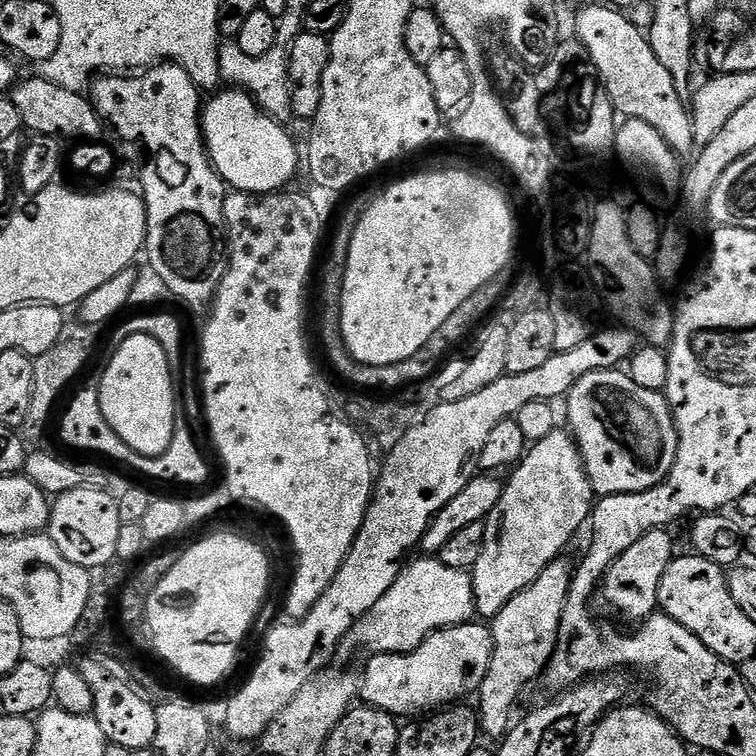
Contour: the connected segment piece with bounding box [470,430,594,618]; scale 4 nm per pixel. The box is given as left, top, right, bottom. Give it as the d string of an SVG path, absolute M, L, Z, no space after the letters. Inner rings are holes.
M557 430L535 441L509 476L512 477L507 477L498 506L490 510L484 521L486 542L482 558L470 570L475 615L480 618L498 615L502 606L514 594L526 590L552 560L561 559L560 551L575 538L583 524L585 527L589 523L592 514L592 484L571 431Z

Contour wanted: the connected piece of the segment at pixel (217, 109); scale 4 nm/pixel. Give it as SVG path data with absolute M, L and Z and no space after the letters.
M220 90L215 93L216 96L212 101L205 103L202 108L202 127L204 129L204 146L208 150L208 158L212 161L212 166L215 168L216 173L224 179L225 185L229 189L238 191L238 192L279 192L281 190L287 189L289 187L288 184L292 179L296 176L296 167L301 167L302 164L302 156L296 153L296 144L292 141L292 136L287 132L286 129L283 128L281 121L277 119L275 116L269 116L267 112L263 112L263 110L257 106L255 100L252 99L251 96L248 95L247 92L243 90Z

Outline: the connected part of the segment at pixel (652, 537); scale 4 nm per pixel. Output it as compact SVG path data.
M659 528L650 530L626 550L610 566L608 573L598 589L599 599L604 599L604 604L608 608L613 608L624 620L636 620L643 622L657 611L660 599L658 598L658 586L662 586L662 574L670 566L674 559L672 552L671 531Z

